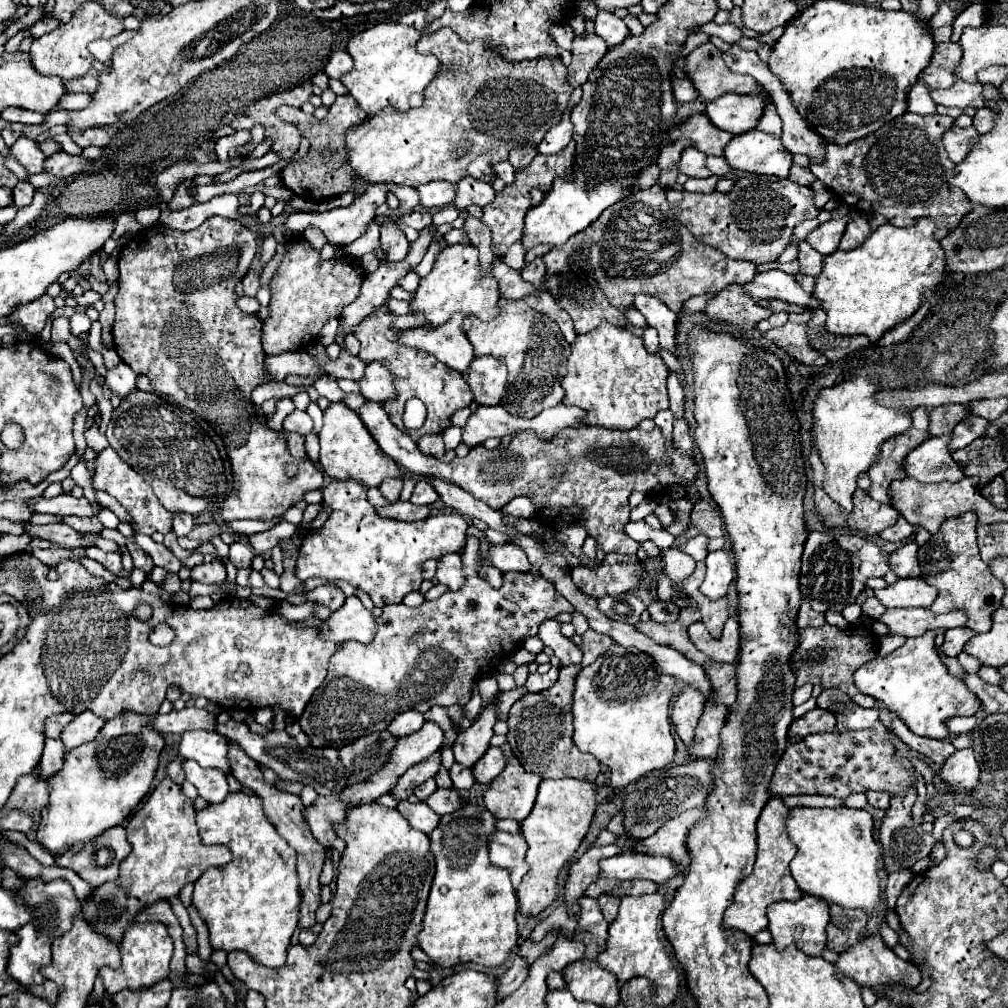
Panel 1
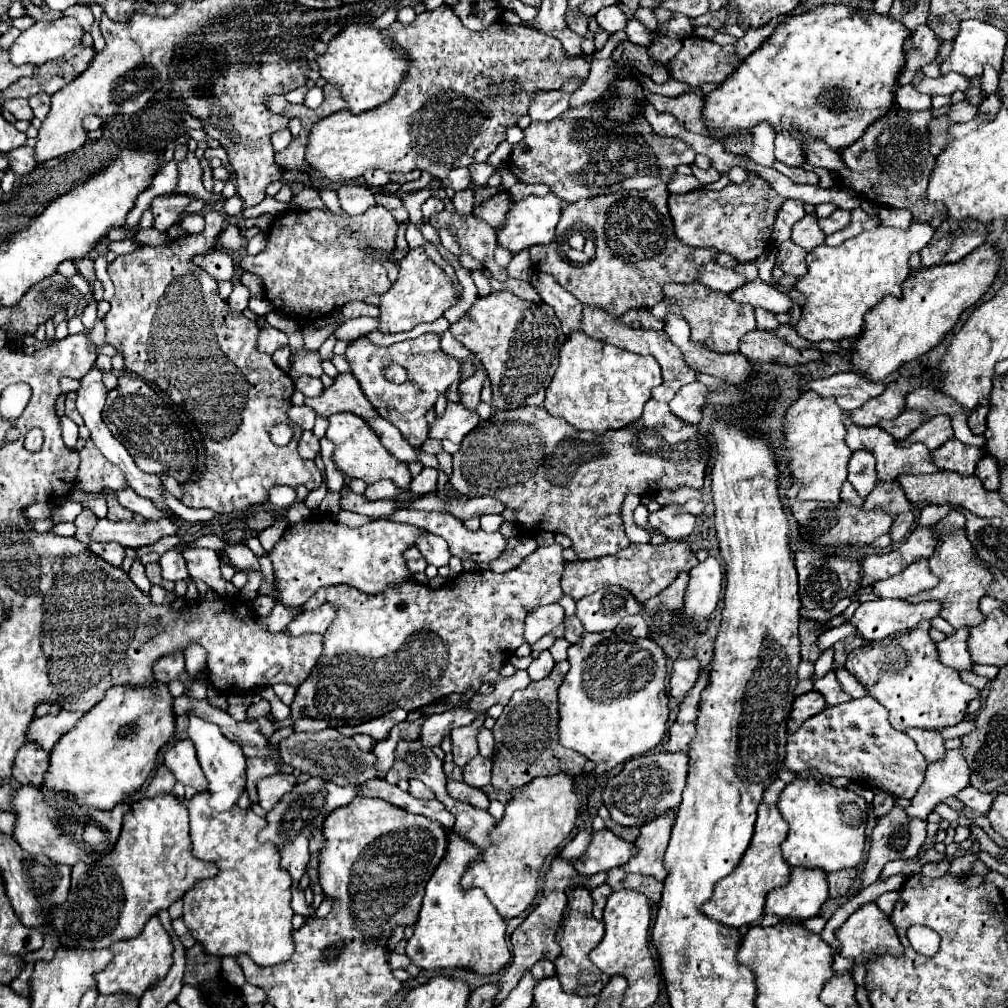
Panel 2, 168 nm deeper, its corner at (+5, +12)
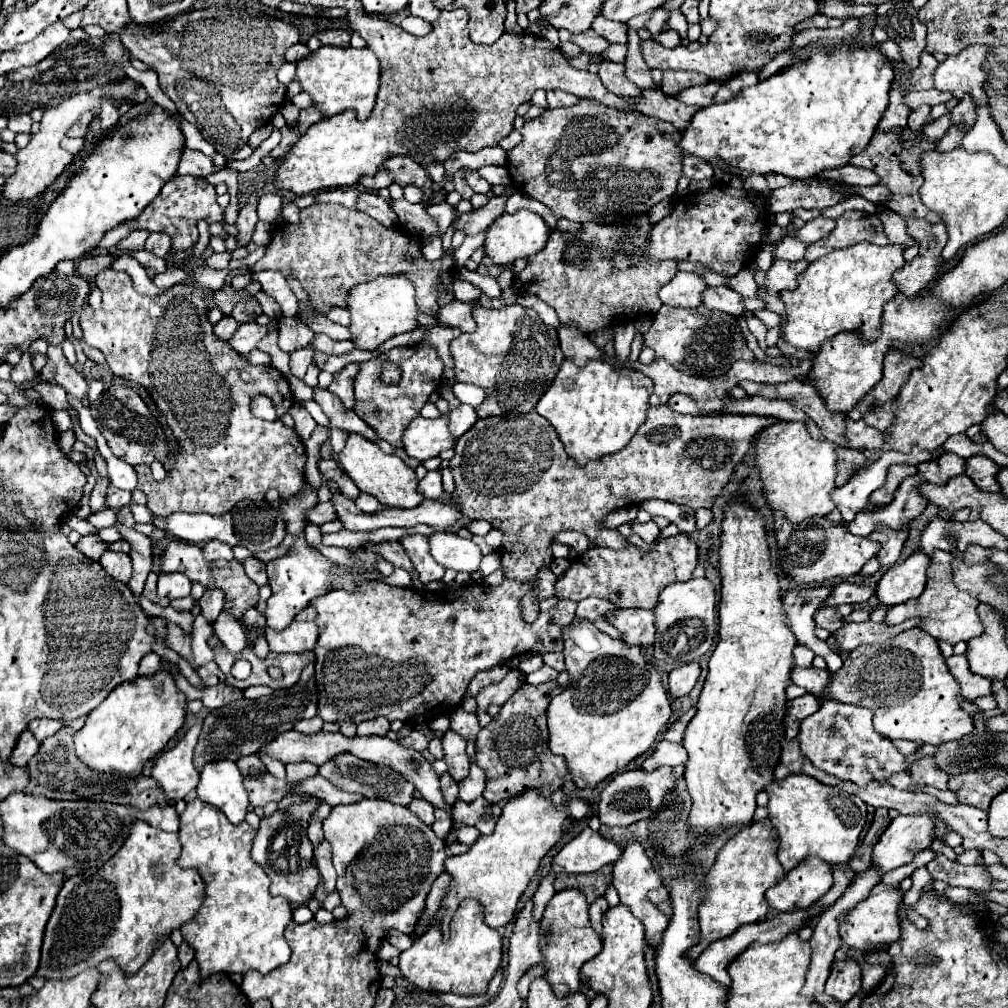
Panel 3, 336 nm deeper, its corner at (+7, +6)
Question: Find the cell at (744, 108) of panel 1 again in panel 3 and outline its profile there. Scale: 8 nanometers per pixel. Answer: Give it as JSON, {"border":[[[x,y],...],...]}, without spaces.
{"border":[[[877,45],[817,47],[813,57],[819,57],[819,61],[811,65],[789,65],[757,85],[741,89],[727,103],[713,103],[699,109],[689,127],[683,131],[681,149],[741,177],[781,173],[791,179],[811,179],[823,169],[847,165],[853,155],[867,147],[883,111],[889,105],[889,89],[895,77],[893,63],[879,51]]]}

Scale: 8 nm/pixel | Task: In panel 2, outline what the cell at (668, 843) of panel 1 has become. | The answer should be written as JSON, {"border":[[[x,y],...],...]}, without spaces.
{"border":[[[661,815],[659,819],[643,825],[639,837],[635,839],[639,853],[635,853],[635,857],[631,857],[627,865],[621,865],[621,869],[627,873],[651,875],[663,881],[667,877],[667,871],[663,867],[663,855],[669,843],[673,821],[675,821],[673,815]]]}

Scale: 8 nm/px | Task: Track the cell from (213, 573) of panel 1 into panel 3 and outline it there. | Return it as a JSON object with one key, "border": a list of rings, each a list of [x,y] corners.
{"border":[[[171,541],[163,555],[161,555],[161,573],[183,573],[187,575],[193,583],[201,583],[203,587],[211,587],[215,583],[211,563],[205,559],[203,549],[195,543],[187,541]]]}

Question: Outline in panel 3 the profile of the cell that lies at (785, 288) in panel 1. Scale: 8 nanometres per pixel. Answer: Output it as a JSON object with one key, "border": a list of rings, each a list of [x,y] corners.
{"border":[[[679,271],[667,285],[661,287],[659,299],[669,305],[681,305],[681,307],[699,307],[703,291],[709,289],[709,285],[699,277],[697,273],[685,273]]]}

